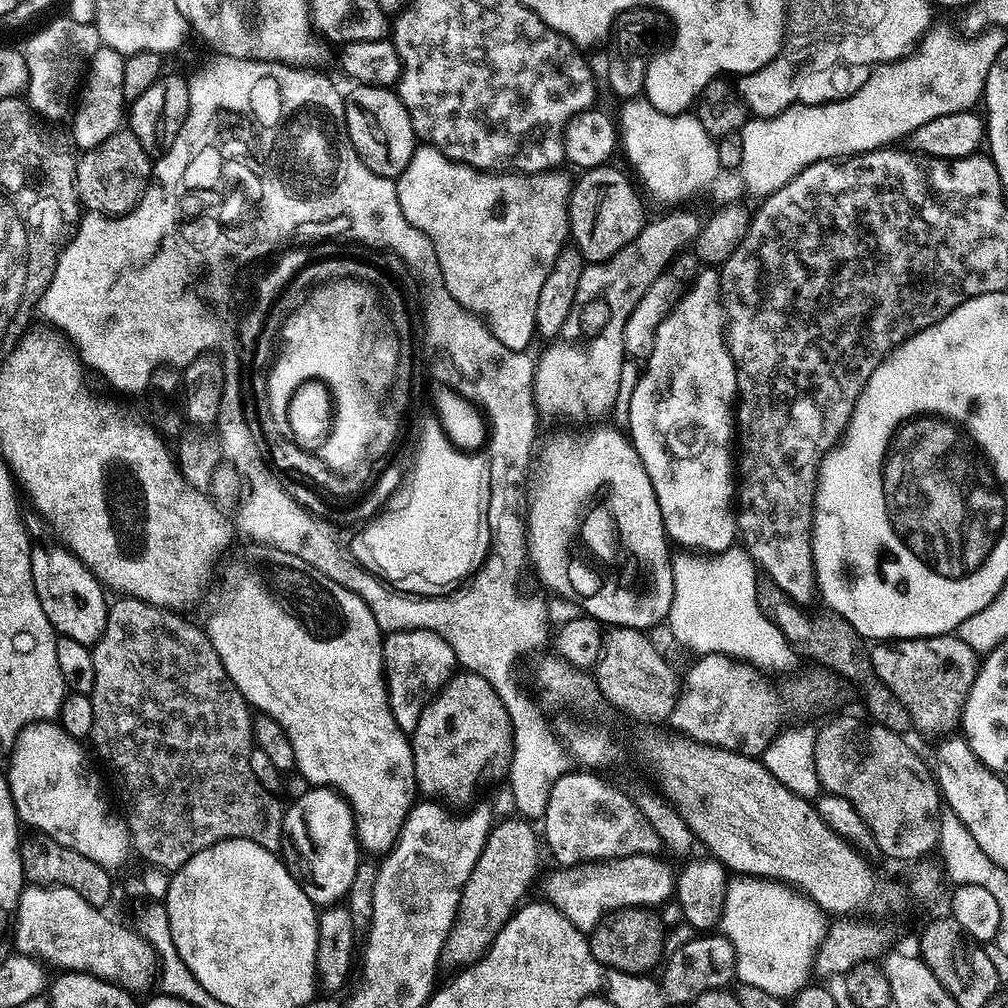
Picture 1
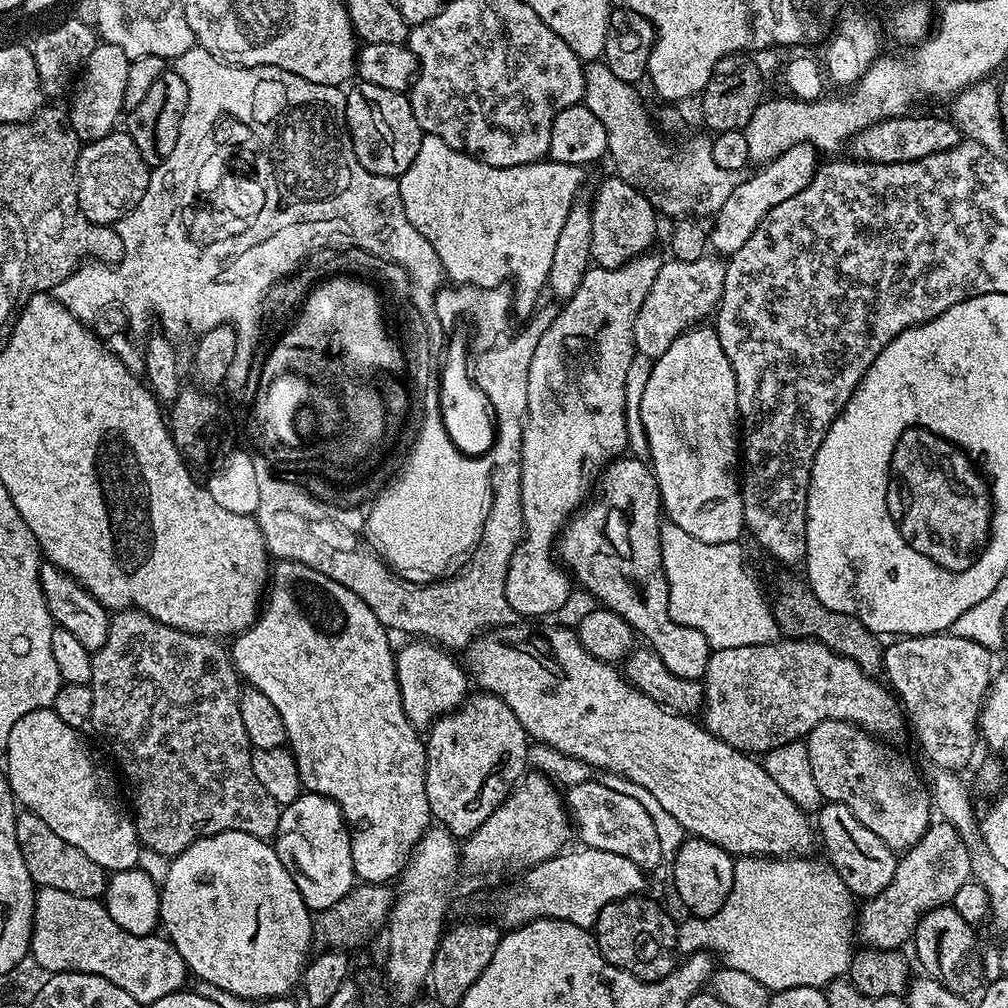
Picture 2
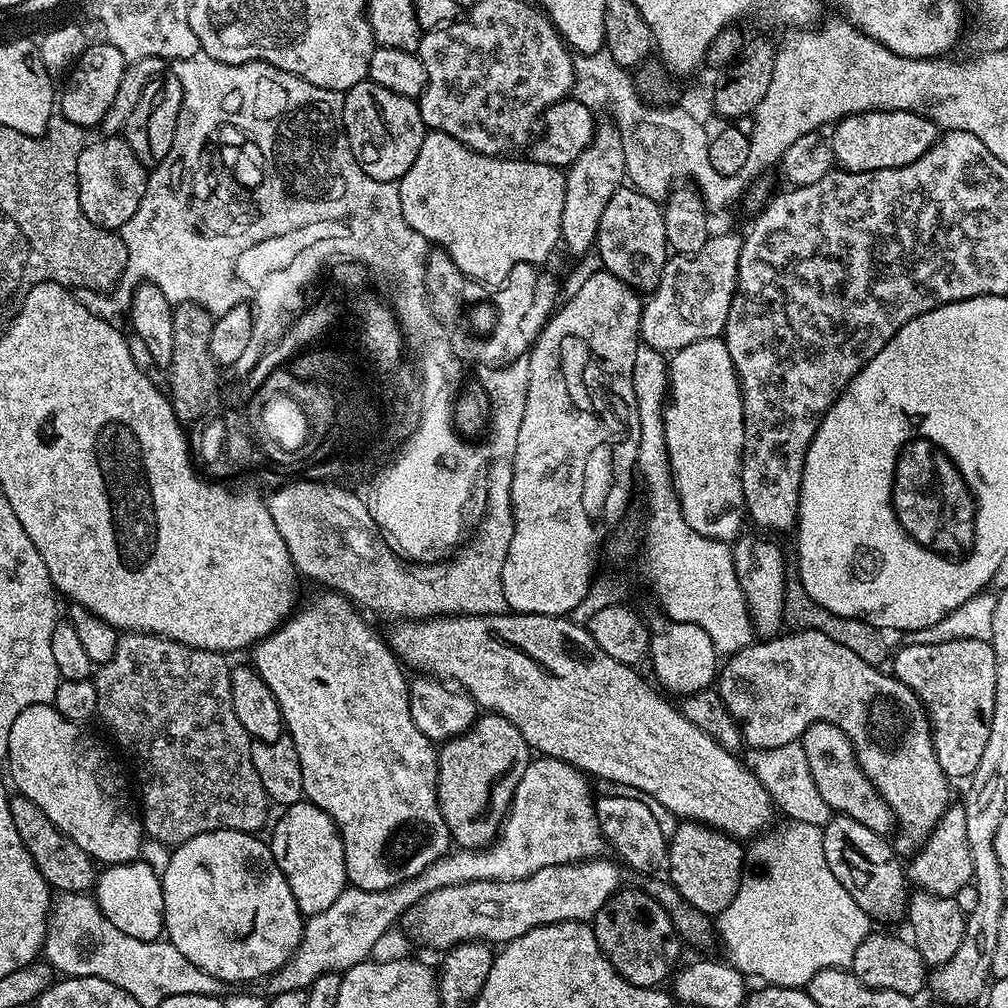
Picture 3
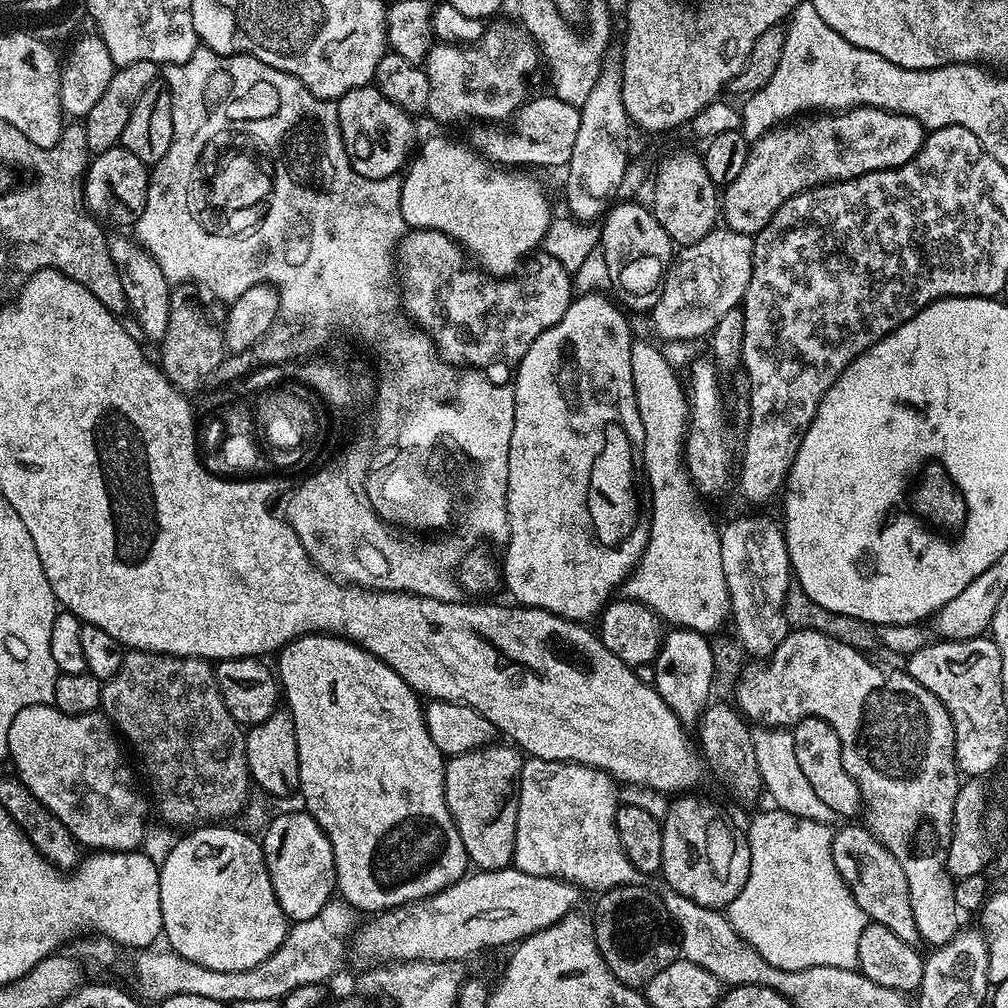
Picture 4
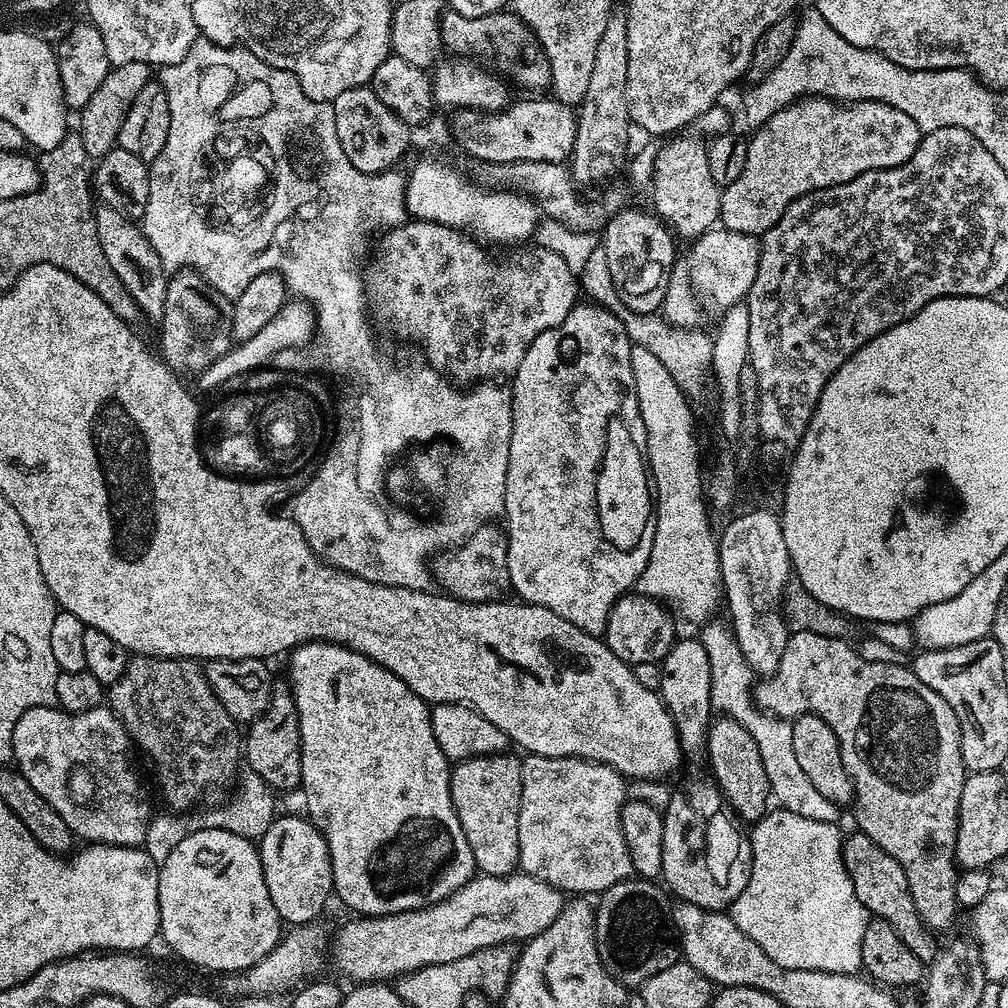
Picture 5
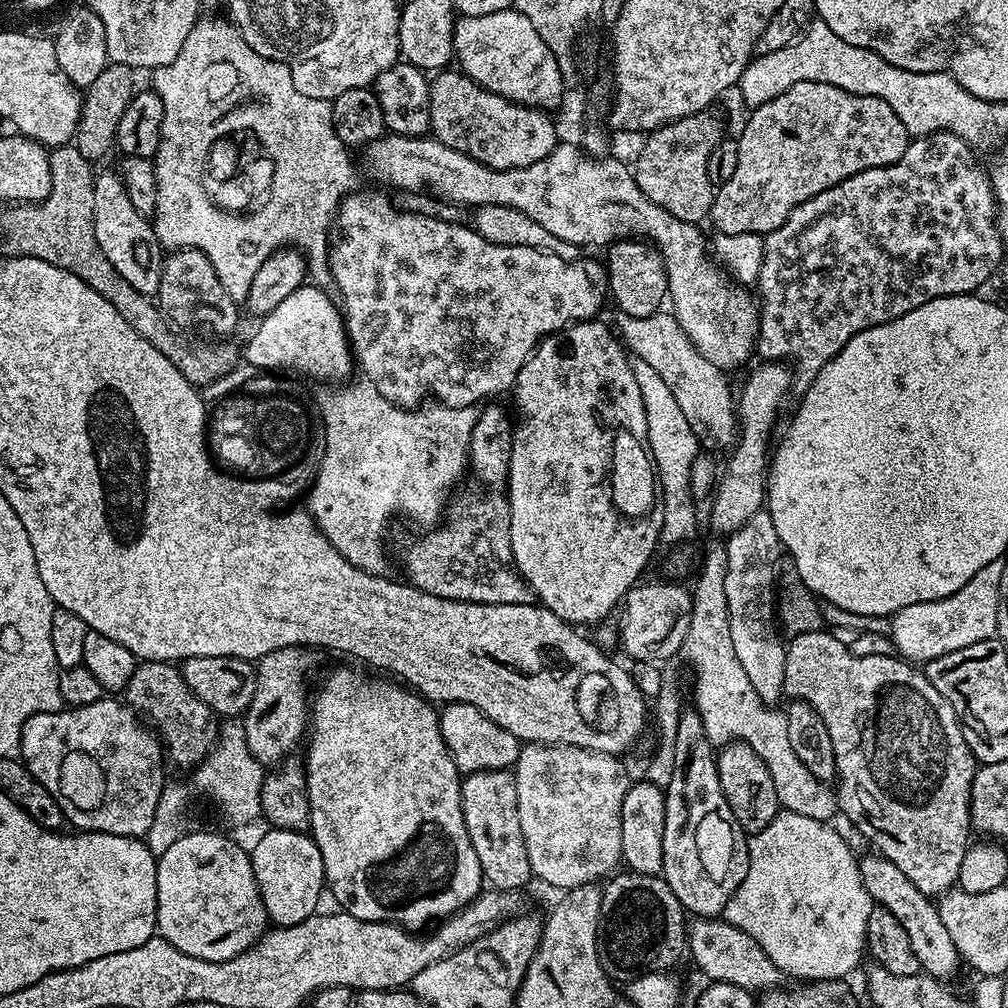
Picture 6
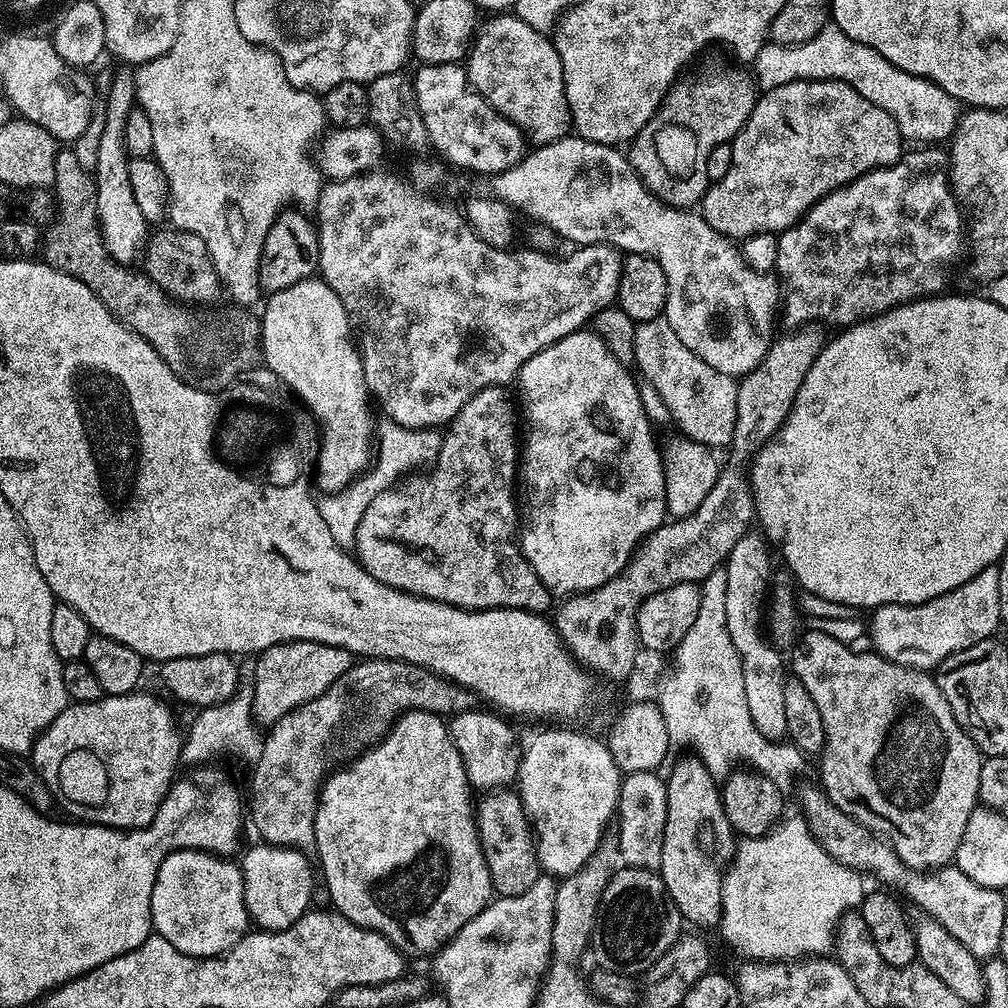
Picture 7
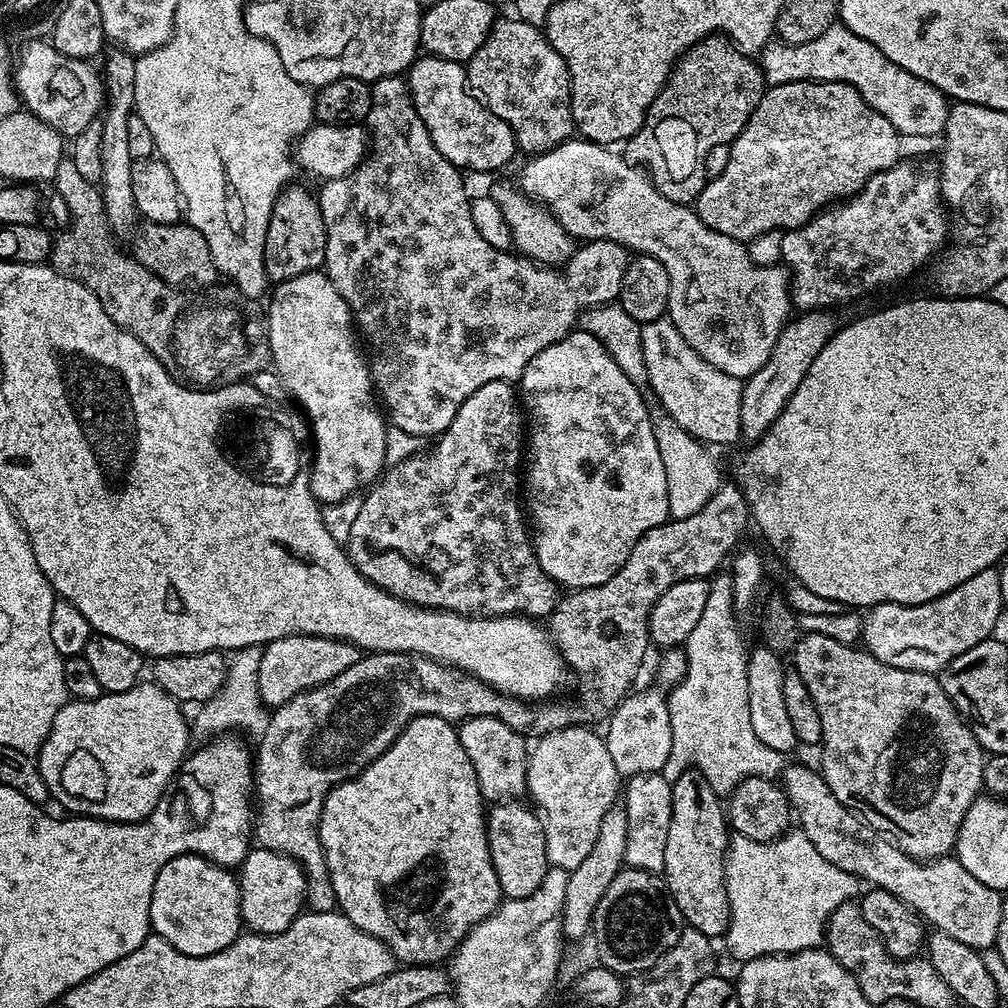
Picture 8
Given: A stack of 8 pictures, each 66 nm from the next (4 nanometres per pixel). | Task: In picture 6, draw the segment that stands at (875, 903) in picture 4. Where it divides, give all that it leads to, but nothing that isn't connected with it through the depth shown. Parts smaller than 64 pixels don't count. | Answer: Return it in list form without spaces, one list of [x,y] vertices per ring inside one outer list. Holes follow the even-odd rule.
[[[879,854],[872,855],[860,860],[860,873],[866,890],[879,907],[890,910],[890,914],[902,922],[902,930],[906,930],[906,938],[910,938],[910,947],[921,969],[936,980],[948,982],[962,968],[962,957],[954,946],[954,938],[950,938],[946,926],[942,926],[939,907],[924,896],[922,890],[918,890],[918,886],[914,886],[914,882],[910,882],[910,878],[906,878],[898,866],[894,866],[894,862]]]

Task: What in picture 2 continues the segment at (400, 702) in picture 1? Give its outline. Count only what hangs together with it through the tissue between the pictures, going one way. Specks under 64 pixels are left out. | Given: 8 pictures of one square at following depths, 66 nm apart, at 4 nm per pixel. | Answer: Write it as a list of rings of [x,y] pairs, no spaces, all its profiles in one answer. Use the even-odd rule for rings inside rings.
[[[408,642],[404,649],[395,653],[396,661],[396,677],[398,678],[398,686],[402,696],[402,710],[406,712],[406,718],[410,718],[410,722],[417,730],[424,730],[431,725],[432,721],[447,716],[448,713],[456,711],[461,704],[464,703],[469,695],[470,676],[463,667],[456,665],[455,655],[449,654],[443,647],[437,646],[432,642]]]

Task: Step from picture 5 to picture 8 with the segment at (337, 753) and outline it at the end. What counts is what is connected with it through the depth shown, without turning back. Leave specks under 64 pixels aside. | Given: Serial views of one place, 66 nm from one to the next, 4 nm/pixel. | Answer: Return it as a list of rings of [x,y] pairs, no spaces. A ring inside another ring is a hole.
[[[437,716],[414,718],[402,730],[399,738],[372,764],[367,764],[351,780],[343,780],[341,784],[332,788],[322,806],[320,841],[324,851],[324,861],[328,867],[328,877],[334,886],[336,908],[343,912],[346,918],[350,918],[350,922],[354,922],[354,926],[366,930],[366,934],[378,938],[386,945],[401,965],[430,964],[436,966],[447,961],[458,945],[464,941],[468,931],[481,924],[502,903],[498,874],[494,874],[494,862],[490,862],[486,801],[480,793],[474,766],[470,766],[470,758],[466,754],[466,750],[462,750],[460,734],[454,727],[453,721],[443,720]]]

